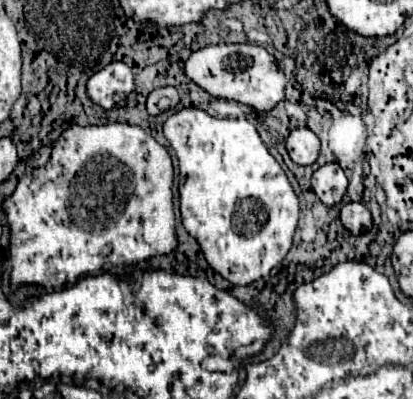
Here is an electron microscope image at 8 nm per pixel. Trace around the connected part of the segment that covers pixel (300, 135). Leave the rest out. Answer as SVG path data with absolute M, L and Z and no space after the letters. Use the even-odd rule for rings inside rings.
M307 127L293 129L287 137L287 153L297 165L313 165L315 159L319 157L317 135Z

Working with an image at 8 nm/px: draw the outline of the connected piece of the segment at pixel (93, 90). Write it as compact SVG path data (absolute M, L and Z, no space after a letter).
M121 61L107 65L105 69L97 71L87 81L89 99L105 111L109 111L113 105L121 103L131 91L133 91L133 73Z

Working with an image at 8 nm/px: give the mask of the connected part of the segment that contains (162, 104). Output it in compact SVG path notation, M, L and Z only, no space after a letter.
M161 87L149 93L147 97L147 111L149 115L159 115L171 107L179 105L179 93L175 87Z

